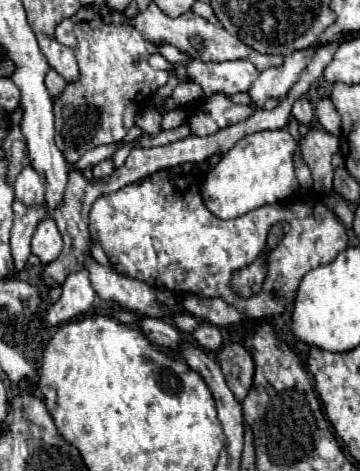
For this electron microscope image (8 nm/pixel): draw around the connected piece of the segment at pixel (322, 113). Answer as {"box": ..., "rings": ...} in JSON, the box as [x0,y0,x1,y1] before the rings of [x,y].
{"box":[316,98,340,130],"rings":[[[324,98],[324,100],[318,102],[316,118],[320,120],[320,124],[322,124],[326,130],[340,130],[338,110],[334,110],[334,104],[332,104],[330,98]]]}

